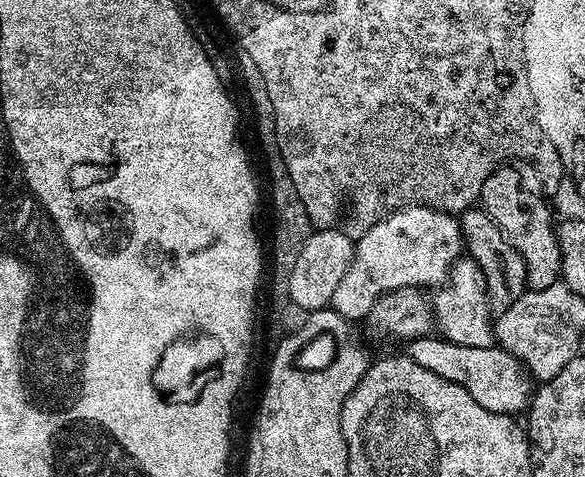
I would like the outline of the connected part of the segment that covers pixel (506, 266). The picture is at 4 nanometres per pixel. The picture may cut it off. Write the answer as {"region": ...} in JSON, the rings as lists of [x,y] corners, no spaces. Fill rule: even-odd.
{"region":[[[478,206],[468,207],[458,216],[458,220],[459,227],[463,231],[466,254],[477,260],[479,268],[485,273],[489,309],[492,316],[497,317],[501,313],[505,313],[505,309],[509,309],[509,305],[513,305],[513,301],[517,301],[517,297],[521,297],[524,291],[528,290],[525,261],[521,257],[521,253],[517,253],[517,249],[513,249],[513,245],[509,245],[509,241],[505,241],[498,225],[488,217],[486,211]]]}

